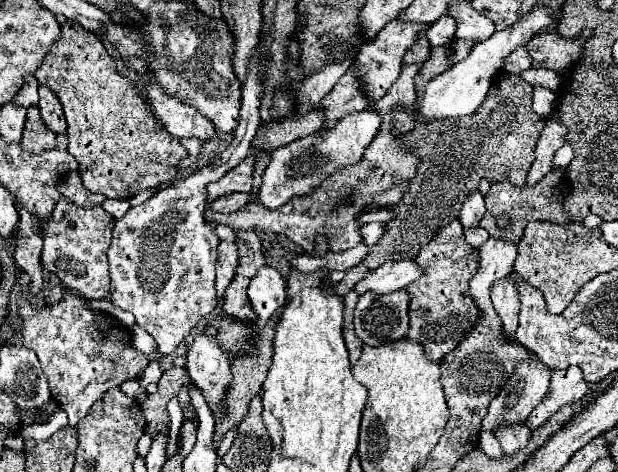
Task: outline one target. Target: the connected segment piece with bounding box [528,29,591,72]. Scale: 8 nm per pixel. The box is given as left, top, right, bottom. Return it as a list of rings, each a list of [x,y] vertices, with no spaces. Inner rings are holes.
[[[582,30],[578,34],[576,40],[564,40],[564,36],[552,32],[552,34],[540,34],[540,36],[552,36],[552,38],[532,38],[532,42],[528,42],[528,52],[532,56],[532,68],[554,68],[556,72],[576,64],[582,56],[582,42],[586,42],[589,38],[590,30]]]

